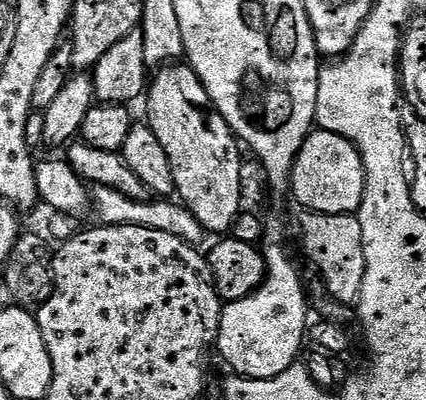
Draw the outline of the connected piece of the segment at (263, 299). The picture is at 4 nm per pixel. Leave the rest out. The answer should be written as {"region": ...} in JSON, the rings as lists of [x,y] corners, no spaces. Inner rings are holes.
{"region":[[[267,220],[264,225],[265,246],[262,257],[266,260],[266,278],[252,295],[223,304],[218,328],[216,353],[226,360],[231,374],[250,381],[272,379],[288,371],[299,360],[302,341],[308,337],[306,321],[306,285],[302,273],[286,245],[281,245],[282,225]]]}

